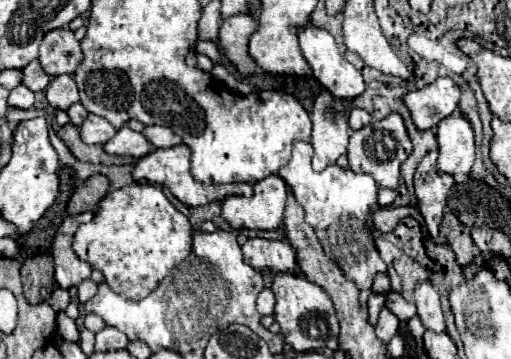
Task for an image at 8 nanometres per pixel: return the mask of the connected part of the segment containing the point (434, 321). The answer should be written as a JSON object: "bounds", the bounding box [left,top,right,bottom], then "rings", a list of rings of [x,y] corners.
{"bounds":[414,282,446,332],"rings":[[[420,282],[416,286],[414,304],[418,308],[418,316],[420,316],[422,324],[424,324],[424,328],[434,330],[434,332],[444,332],[446,330],[442,306],[440,306],[440,296],[432,288],[430,282]]]}

